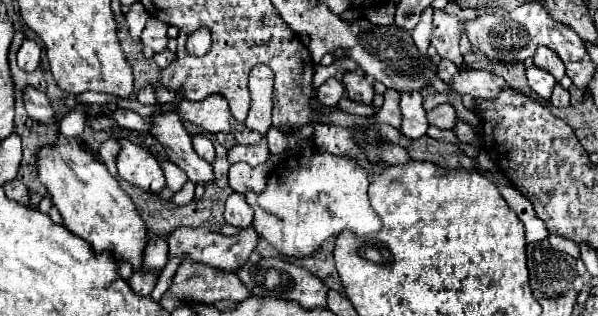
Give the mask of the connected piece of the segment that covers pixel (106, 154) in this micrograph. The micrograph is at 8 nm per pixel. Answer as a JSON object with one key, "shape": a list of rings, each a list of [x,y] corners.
{"shape":[[[110,137],[98,150],[98,156],[105,164],[110,174],[117,174],[116,157],[120,150],[117,139]]]}

